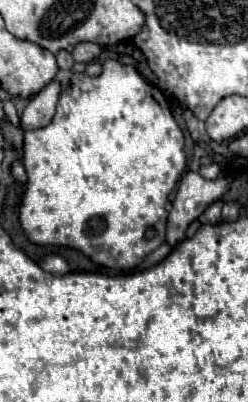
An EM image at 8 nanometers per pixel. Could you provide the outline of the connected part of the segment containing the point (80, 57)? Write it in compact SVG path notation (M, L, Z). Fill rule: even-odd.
M84 42L84 44L78 44L78 46L74 48L72 56L74 56L74 62L84 62L84 64L88 64L88 62L94 62L94 60L100 56L100 52L102 52L102 48L100 48L98 44Z

